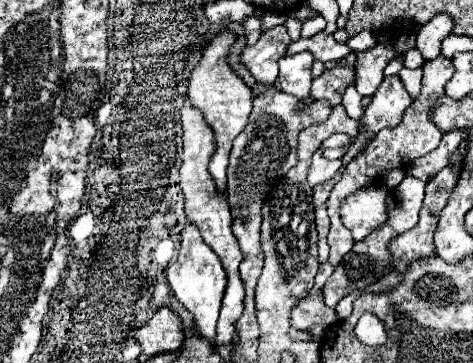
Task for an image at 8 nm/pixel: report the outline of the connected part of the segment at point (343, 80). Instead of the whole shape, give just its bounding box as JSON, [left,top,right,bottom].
[310,66,354,108]

